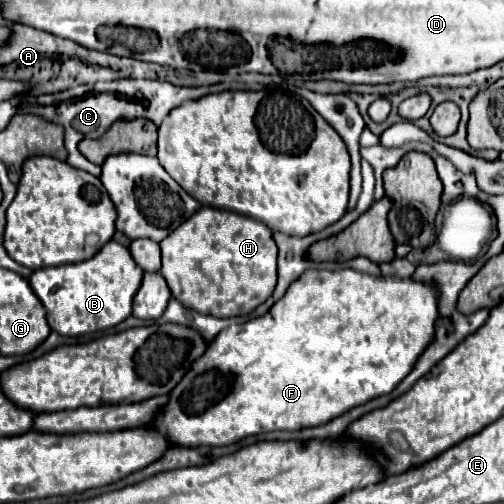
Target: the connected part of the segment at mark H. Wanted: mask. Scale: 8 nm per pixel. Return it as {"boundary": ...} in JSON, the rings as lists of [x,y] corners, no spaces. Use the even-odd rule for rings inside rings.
{"boundary":[[[202,207],[180,227],[176,227],[176,231],[172,231],[164,241],[160,241],[160,247],[162,247],[160,273],[164,275],[172,291],[172,297],[180,299],[184,307],[190,307],[198,313],[214,317],[232,317],[250,313],[254,307],[264,303],[276,287],[278,249],[272,239],[272,231],[252,217],[214,207]]]}

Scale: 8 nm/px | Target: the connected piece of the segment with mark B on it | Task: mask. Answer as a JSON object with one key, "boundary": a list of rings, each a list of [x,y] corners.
{"boundary":[[[112,239],[88,261],[34,271],[30,285],[46,309],[46,319],[52,331],[78,337],[114,327],[128,319],[132,315],[132,299],[142,283],[142,275],[144,271],[140,271],[130,251]]]}

